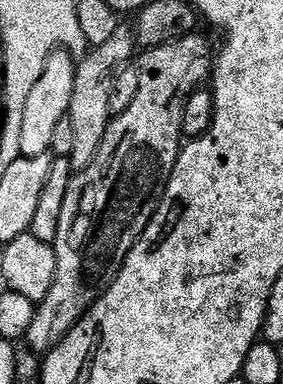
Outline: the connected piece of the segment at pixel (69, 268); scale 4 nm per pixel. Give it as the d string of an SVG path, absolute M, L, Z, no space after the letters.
M193 32L170 44L145 49L138 58L138 93L126 112L115 115L108 123L104 143L98 148L94 160L85 170L73 177L70 188L66 188L66 200L62 203L62 220L58 220L58 236L54 243L58 268L54 272L54 284L46 300L38 303L34 324L26 345L37 356L53 350L58 343L86 316L86 312L108 291L134 244L146 232L150 220L160 207L162 196L168 187L174 164L182 149L182 116L188 95L201 89L209 81L214 65L214 46Z

